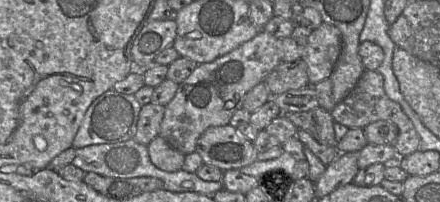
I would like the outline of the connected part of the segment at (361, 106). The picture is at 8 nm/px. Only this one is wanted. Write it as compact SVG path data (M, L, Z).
M365 70L350 93L330 112L334 121L349 129L363 129L376 121L388 121L398 127L399 134L394 148L398 157L410 155L419 149L420 138L401 106L389 99L384 91L383 77L376 70Z

